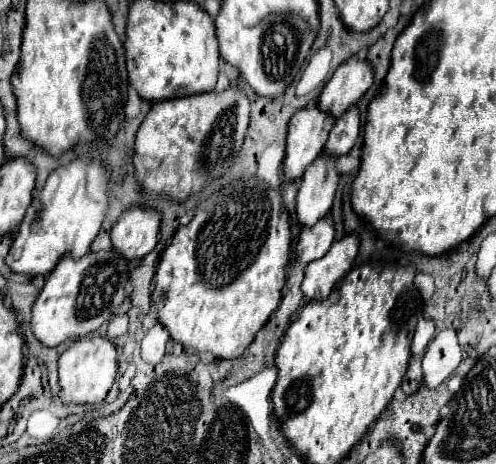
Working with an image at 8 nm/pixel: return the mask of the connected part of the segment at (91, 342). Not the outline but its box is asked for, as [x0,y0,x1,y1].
[59,337,117,403]

